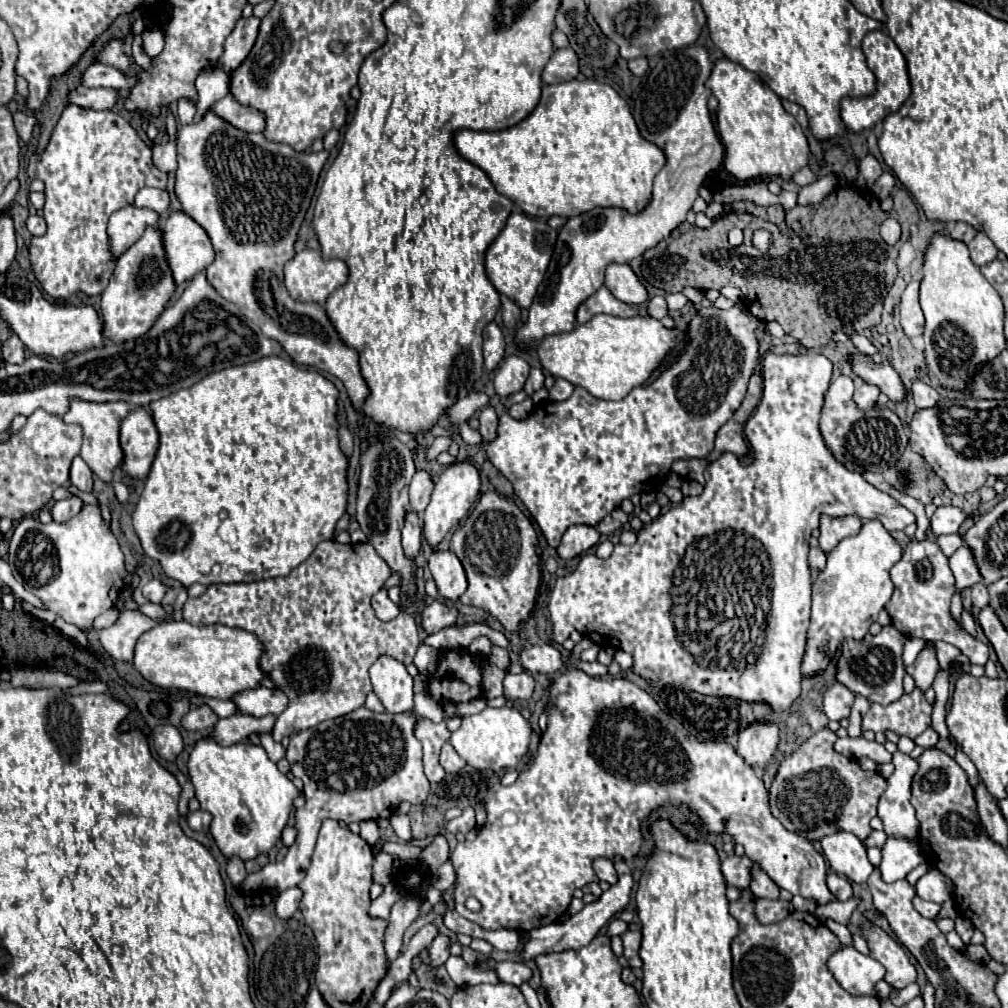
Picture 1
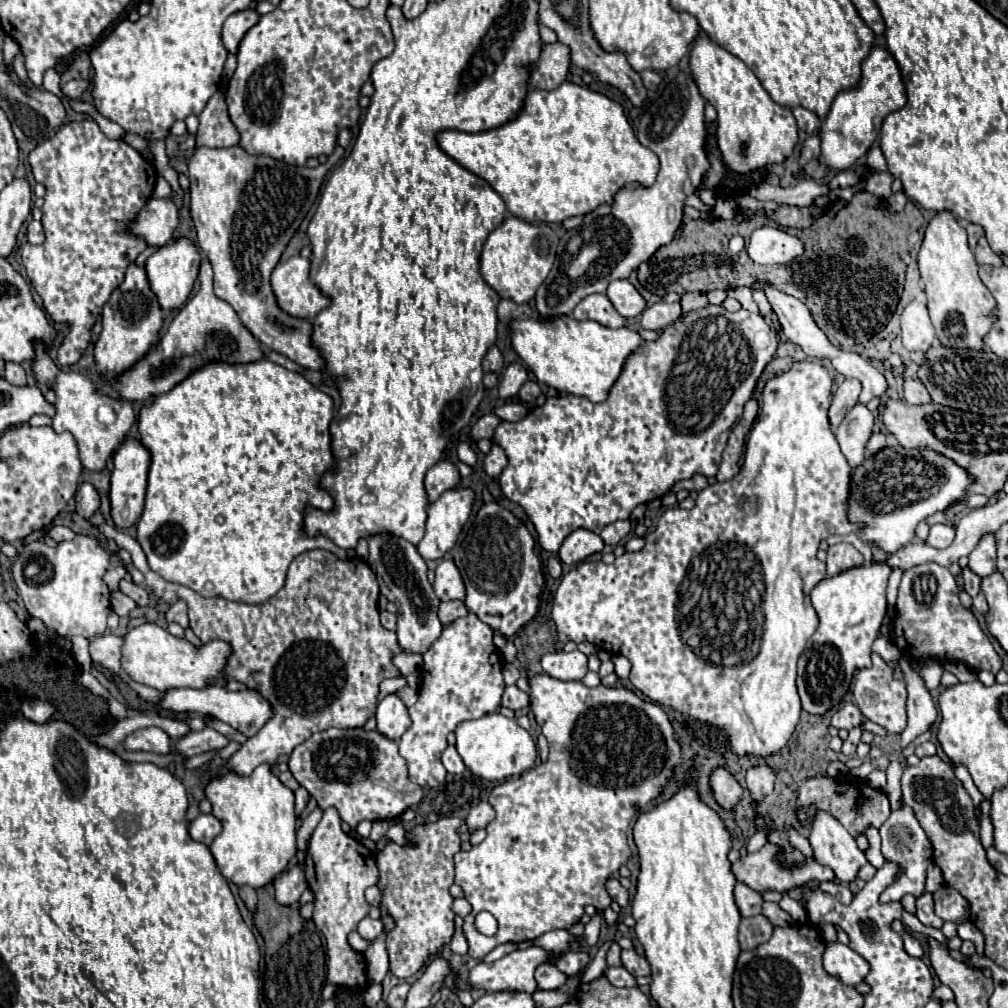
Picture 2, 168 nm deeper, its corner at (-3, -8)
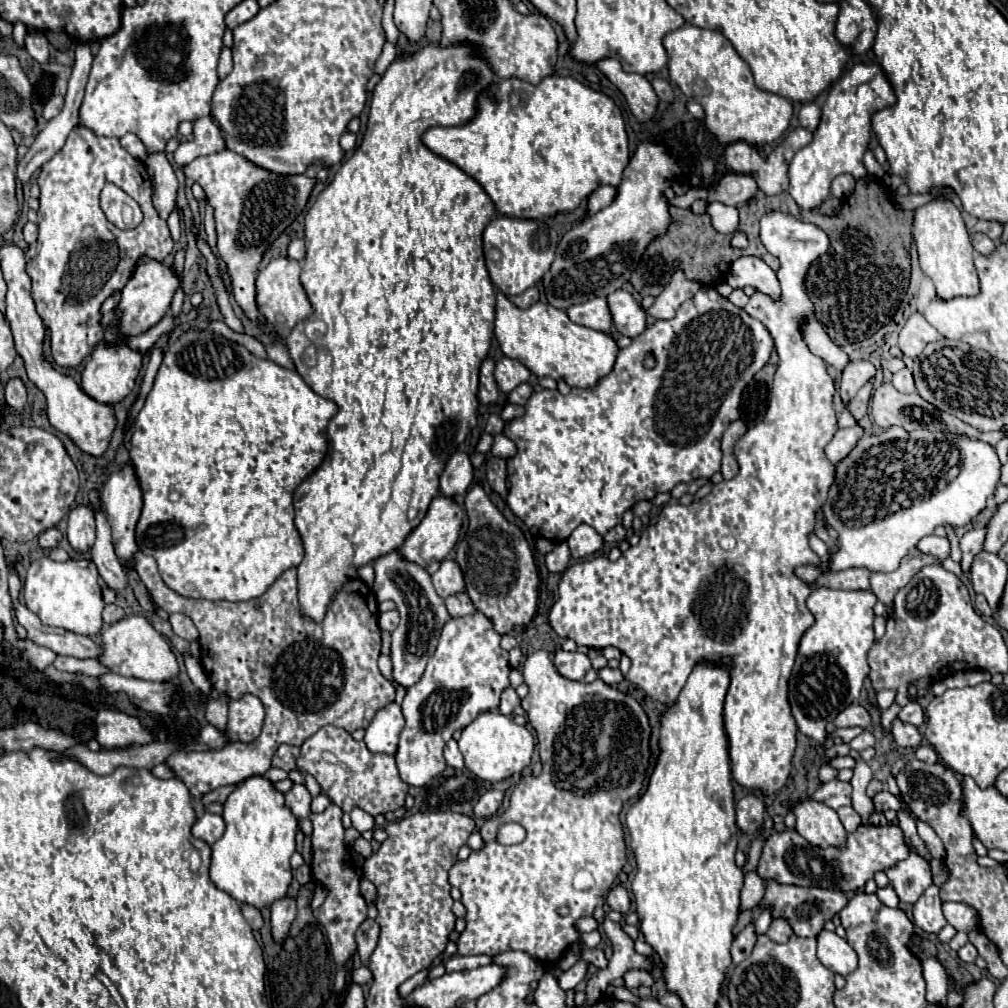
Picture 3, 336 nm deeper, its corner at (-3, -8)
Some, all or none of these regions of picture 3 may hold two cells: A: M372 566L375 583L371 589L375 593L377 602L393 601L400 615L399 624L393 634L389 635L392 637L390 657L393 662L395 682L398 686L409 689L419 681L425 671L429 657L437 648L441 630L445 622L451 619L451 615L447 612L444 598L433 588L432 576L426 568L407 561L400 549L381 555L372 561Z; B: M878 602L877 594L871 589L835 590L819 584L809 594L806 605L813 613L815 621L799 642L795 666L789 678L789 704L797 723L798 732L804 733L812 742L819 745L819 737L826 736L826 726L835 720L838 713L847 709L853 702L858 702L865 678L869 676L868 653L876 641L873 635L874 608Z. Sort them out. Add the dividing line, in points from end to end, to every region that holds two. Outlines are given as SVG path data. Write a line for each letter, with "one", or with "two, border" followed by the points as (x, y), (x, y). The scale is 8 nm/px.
A: one
B: one

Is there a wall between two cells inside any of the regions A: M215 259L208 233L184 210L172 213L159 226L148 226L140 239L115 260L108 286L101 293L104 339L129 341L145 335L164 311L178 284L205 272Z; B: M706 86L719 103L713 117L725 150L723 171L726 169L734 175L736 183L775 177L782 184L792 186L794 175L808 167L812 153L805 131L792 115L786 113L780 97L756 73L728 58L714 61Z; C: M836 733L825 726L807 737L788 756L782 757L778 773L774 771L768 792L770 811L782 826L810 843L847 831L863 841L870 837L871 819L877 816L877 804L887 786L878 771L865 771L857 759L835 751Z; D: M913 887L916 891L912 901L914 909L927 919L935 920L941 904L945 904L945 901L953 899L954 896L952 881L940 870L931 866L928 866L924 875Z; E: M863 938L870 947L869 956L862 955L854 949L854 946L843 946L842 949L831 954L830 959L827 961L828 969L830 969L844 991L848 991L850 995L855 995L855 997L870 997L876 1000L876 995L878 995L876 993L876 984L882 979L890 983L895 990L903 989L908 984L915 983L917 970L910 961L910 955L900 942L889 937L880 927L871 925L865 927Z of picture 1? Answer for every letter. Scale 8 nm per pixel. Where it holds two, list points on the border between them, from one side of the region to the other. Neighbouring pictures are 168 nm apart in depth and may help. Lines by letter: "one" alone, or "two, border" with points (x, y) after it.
A: two, border (160, 225), (165, 257), (173, 280), (177, 284)
B: one
C: one
D: two, border (916, 895), (928, 900), (940, 904)
E: two, border (869, 956), (872, 956), (884, 967), (885, 974), (883, 978)

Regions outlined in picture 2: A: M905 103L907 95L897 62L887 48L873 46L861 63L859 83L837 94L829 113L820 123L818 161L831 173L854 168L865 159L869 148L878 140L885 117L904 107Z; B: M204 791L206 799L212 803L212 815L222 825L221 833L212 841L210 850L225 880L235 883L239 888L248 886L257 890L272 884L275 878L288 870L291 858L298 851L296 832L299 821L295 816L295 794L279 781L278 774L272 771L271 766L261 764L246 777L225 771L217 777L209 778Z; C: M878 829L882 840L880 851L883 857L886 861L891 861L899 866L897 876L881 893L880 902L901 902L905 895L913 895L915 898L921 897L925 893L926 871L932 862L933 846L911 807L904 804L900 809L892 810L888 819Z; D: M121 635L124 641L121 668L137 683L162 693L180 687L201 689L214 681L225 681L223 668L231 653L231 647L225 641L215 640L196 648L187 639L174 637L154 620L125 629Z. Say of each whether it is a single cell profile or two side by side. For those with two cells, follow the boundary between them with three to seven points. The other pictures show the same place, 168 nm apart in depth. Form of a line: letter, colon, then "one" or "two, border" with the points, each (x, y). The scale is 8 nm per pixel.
A: one
B: one
C: one
D: one

